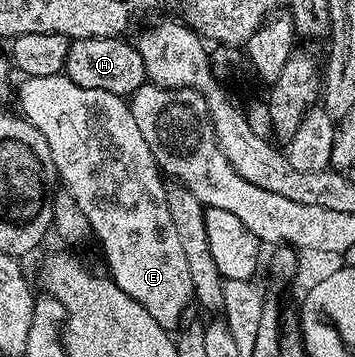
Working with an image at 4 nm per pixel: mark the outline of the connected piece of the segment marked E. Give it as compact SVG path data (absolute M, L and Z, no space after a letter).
M64 73L52 77L26 77L21 81L23 83L19 87L17 84L16 87L16 99L18 95L18 103L22 106L21 114L29 123L36 125L36 129L40 129L40 133L44 133L44 141L48 141L48 149L52 149L52 161L58 170L61 186L68 193L72 193L72 197L76 197L76 205L80 205L80 213L84 213L84 217L88 217L88 225L93 238L96 243L98 239L103 253L106 254L106 263L110 266L109 278L113 279L117 287L124 289L124 293L128 293L128 297L132 297L140 305L144 305L144 309L148 313L152 313L152 321L156 321L156 325L160 325L165 331L173 332L183 322L182 314L185 313L186 306L191 305L194 298L192 279L189 277L188 264L184 259L179 238L176 237L175 226L172 225L172 216L166 200L168 187L167 184L162 184L164 175L159 171L158 163L152 157L152 149L148 149L148 141L144 141L144 133L140 133L140 125L136 125L136 117L132 117L129 102L116 93L104 93L104 89L84 89L84 85L76 85L76 81L72 81Z

